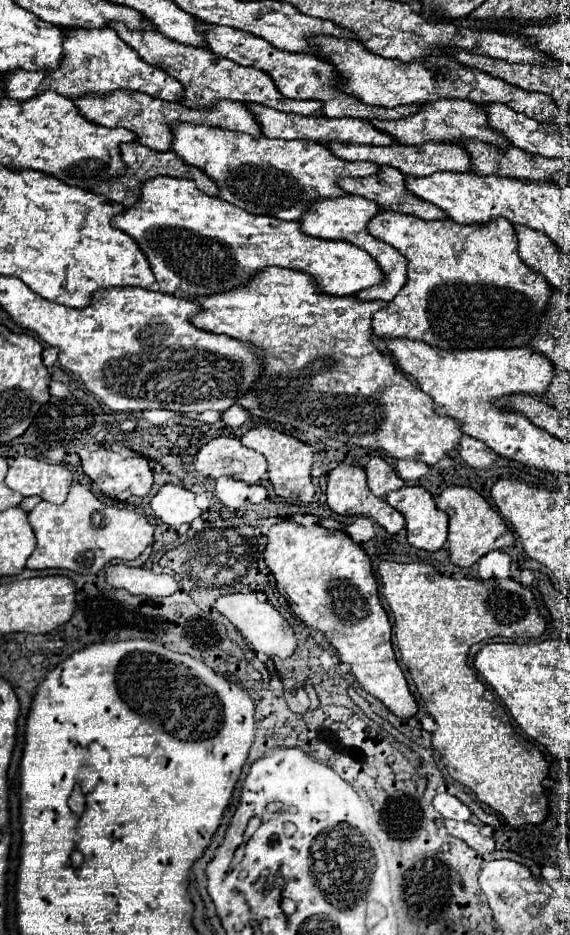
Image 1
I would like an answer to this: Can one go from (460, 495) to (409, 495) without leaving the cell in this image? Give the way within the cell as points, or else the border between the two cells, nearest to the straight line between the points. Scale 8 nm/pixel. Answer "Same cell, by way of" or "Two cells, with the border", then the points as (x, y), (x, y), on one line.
Two cells, with the border (435, 496), (436, 507), (439, 510), (446, 512), (446, 515), (449, 519), (448, 538), (445, 547)

